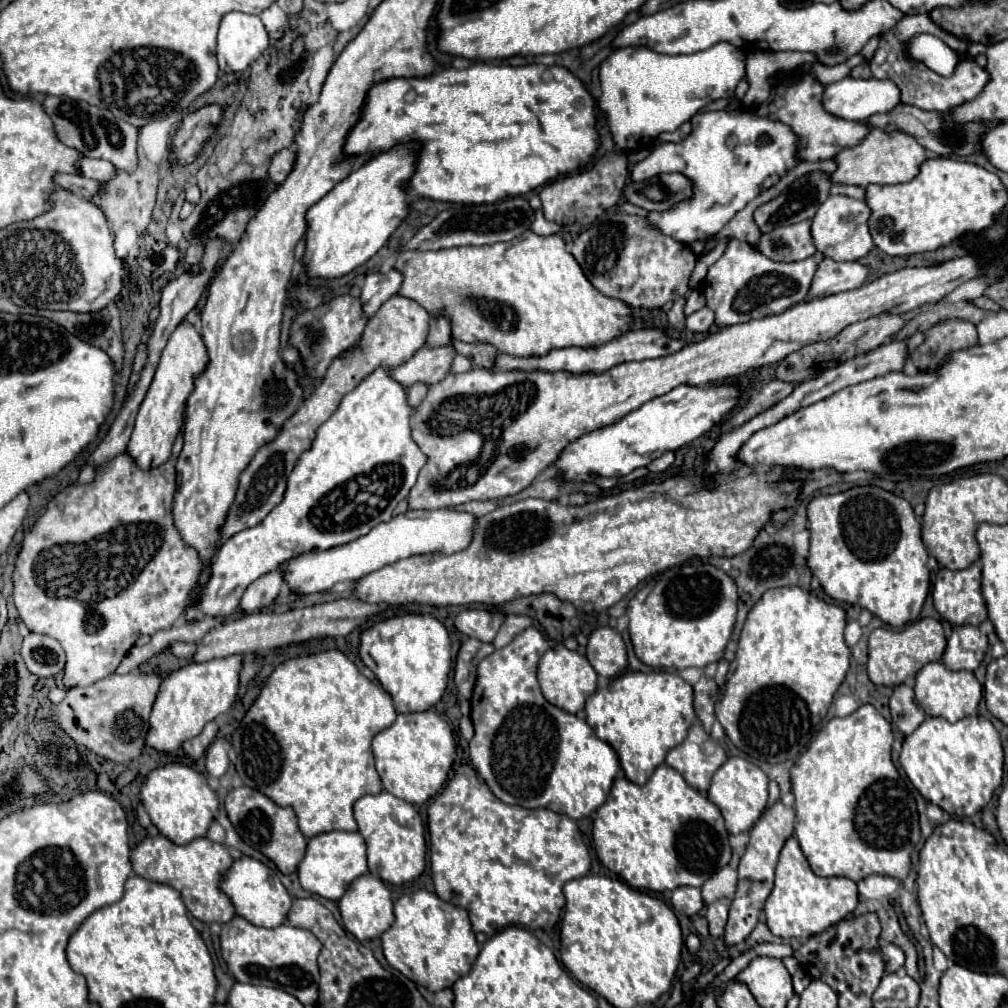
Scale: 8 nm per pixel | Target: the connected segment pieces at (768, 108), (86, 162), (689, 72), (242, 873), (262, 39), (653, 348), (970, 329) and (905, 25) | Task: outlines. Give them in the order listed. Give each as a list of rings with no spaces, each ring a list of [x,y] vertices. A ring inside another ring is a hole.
[[[806,75],[796,85],[774,85],[772,95],[768,101],[758,105],[754,113],[758,117],[768,117],[774,121],[784,121],[792,133],[796,133],[796,155],[800,161],[820,161],[820,159],[832,159],[838,151],[858,145],[870,127],[860,121],[846,121],[840,117],[834,117],[822,109],[822,91],[824,87]]]
[[[80,157],[80,161],[76,161],[76,169],[78,169],[80,175],[96,179],[100,183],[112,179],[114,173],[116,173],[116,169],[114,169],[114,165],[110,161],[90,159],[90,157]]]
[[[716,43],[704,51],[696,51],[696,53],[690,53],[690,55],[662,55],[662,53],[656,53],[648,47],[624,47],[624,49],[616,49],[608,59],[602,61],[600,65],[600,89],[602,89],[602,95],[598,99],[598,107],[606,113],[606,125],[612,133],[612,139],[616,143],[616,147],[624,149],[624,151],[632,151],[632,149],[644,149],[648,147],[660,133],[664,131],[676,131],[684,121],[690,121],[694,113],[698,113],[704,105],[708,105],[710,101],[716,101],[716,99],[730,99],[734,97],[734,89],[738,85],[738,81],[744,77],[744,71],[746,71],[746,55],[742,49],[730,45],[730,43]]]
[[[240,857],[234,861],[232,869],[222,879],[222,891],[234,901],[236,913],[258,927],[278,927],[284,923],[288,909],[292,907],[292,899],[286,887],[280,883],[278,875],[268,869],[264,863],[252,857]]]
[[[230,11],[222,17],[216,45],[218,67],[226,73],[248,69],[268,49],[268,33],[258,15]]]
[[[640,329],[640,331],[626,331],[618,337],[614,337],[612,341],[598,345],[598,347],[568,347],[568,349],[552,349],[550,353],[546,353],[544,357],[512,357],[508,353],[496,353],[494,357],[494,365],[490,367],[490,371],[532,371],[532,369],[540,369],[546,373],[556,373],[556,371],[568,371],[568,373],[604,373],[608,369],[612,369],[614,365],[620,363],[628,363],[628,361],[644,361],[644,359],[658,359],[658,357],[666,357],[672,355],[676,351],[680,351],[684,347],[682,339],[672,339],[670,335],[662,333],[660,329]]]
[[[948,319],[924,333],[924,343],[910,353],[910,359],[920,371],[934,371],[944,363],[950,351],[968,349],[972,345],[978,345],[976,327],[962,319]]]
[[[906,15],[888,33],[884,33],[880,37],[880,47],[876,49],[874,57],[870,59],[870,71],[872,71],[874,79],[890,79],[892,83],[896,83],[896,87],[900,89],[900,103],[916,105],[924,111],[946,113],[946,111],[954,109],[956,105],[962,105],[962,103],[974,99],[988,81],[988,73],[982,67],[978,67],[972,59],[966,59],[966,51],[968,51],[968,41],[958,41],[956,37],[952,37],[952,33],[940,29],[930,19],[930,15]],[[918,31],[926,31],[936,37],[942,37],[942,41],[960,55],[956,71],[950,77],[940,77],[934,71],[930,71],[928,67],[924,67],[922,63],[916,63],[916,61],[904,57],[902,51],[904,51],[906,41],[910,37],[914,37]]]

